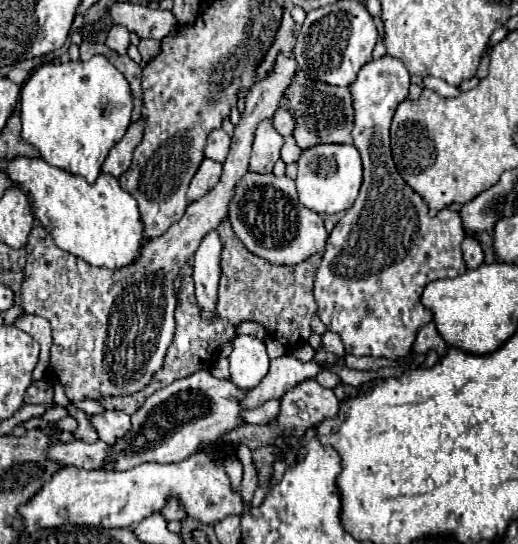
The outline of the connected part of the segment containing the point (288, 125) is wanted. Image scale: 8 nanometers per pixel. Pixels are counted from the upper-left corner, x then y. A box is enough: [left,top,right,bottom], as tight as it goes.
[274,107,296,137]

